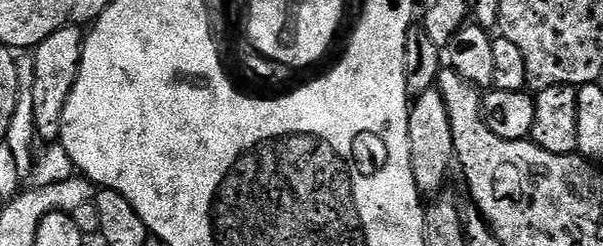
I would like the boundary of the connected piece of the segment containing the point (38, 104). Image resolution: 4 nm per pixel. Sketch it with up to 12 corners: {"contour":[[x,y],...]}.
{"contour":[[71,24],[33,47],[34,133],[59,141],[82,63]]}

